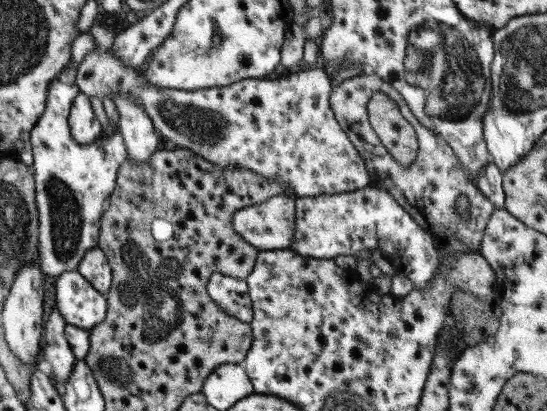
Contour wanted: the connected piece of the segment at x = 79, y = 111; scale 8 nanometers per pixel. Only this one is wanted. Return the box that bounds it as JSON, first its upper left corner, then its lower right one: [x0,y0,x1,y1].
[68,92,101,144]

